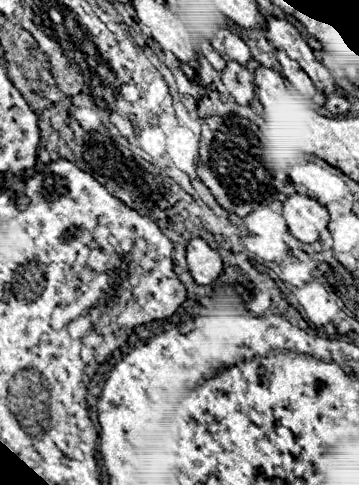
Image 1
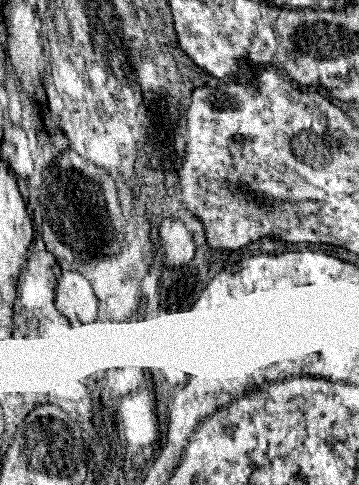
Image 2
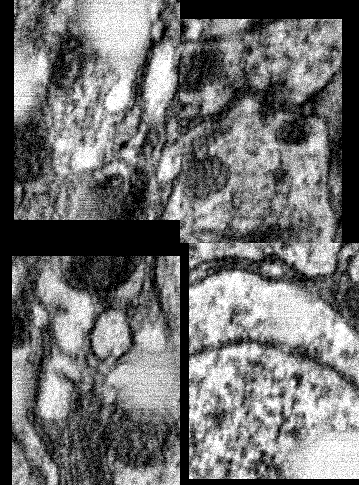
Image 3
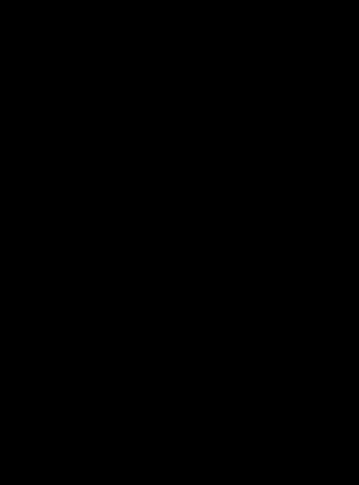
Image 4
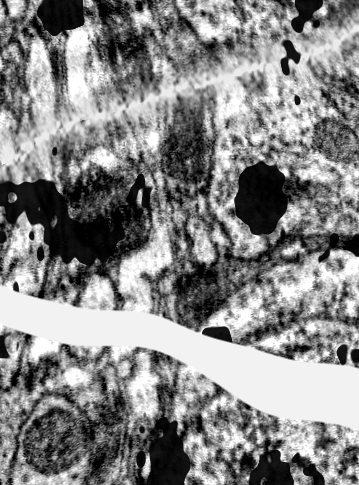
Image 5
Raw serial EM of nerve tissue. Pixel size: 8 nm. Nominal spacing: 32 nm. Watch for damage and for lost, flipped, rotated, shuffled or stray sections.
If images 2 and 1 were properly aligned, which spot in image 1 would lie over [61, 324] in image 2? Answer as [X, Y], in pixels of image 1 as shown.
[336, 228]

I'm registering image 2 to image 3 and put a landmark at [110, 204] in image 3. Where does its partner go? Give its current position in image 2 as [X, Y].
[79, 201]

